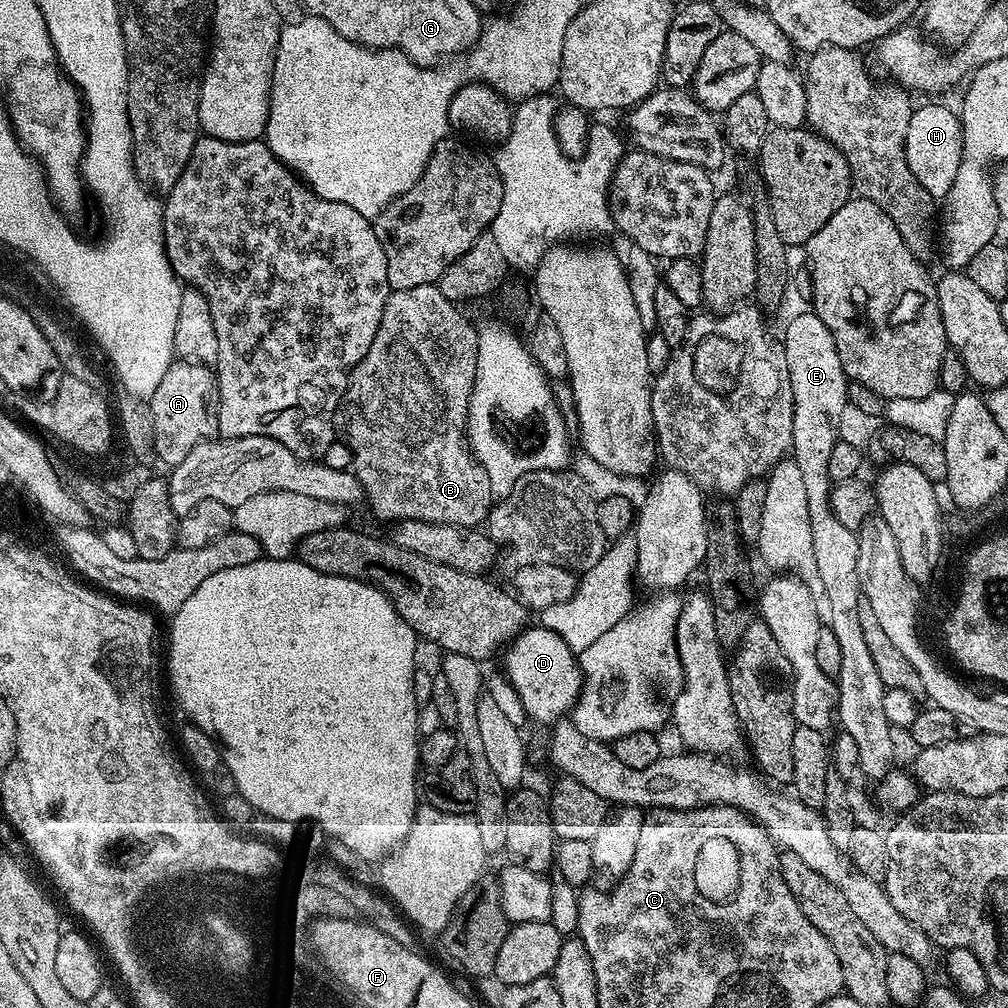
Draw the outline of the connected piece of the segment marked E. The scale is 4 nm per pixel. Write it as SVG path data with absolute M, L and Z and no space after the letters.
M805 310L796 315L786 326L782 335L786 364L790 375L791 393L794 394L794 428L791 430L792 451L790 458L798 466L805 486L807 513L810 517L811 546L814 547L814 558L818 567L819 578L823 584L823 597L828 600L830 621L828 627L838 639L841 647L842 663L839 666L837 681L837 721L839 727L850 734L857 743L859 756L859 773L873 782L885 778L893 767L892 760L896 752L894 735L891 724L882 711L882 698L885 697L885 686L878 674L874 660L867 649L866 638L863 637L861 622L859 621L858 606L861 602L860 581L857 578L858 544L857 533L844 526L838 520L831 508L831 494L834 481L830 478L830 457L834 446L840 442L838 430L844 422L844 408L848 399L848 379L838 356L837 344L833 334L827 330L815 312Z

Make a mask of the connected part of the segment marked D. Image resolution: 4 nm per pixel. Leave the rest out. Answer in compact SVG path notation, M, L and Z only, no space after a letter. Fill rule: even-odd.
M530 626L507 645L505 654L504 674L513 684L532 722L555 725L575 707L583 676L579 659L558 634L541 626Z

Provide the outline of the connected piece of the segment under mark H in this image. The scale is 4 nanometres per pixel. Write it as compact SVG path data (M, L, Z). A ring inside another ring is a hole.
M930 102L913 109L906 134L907 165L933 199L942 200L950 192L960 166L962 146L962 123L954 108Z

